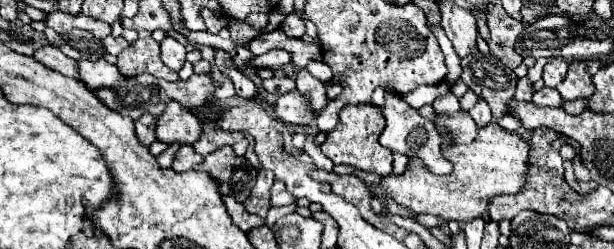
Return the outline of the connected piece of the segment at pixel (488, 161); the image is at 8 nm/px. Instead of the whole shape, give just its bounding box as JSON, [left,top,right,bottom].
[382,122,530,224]

